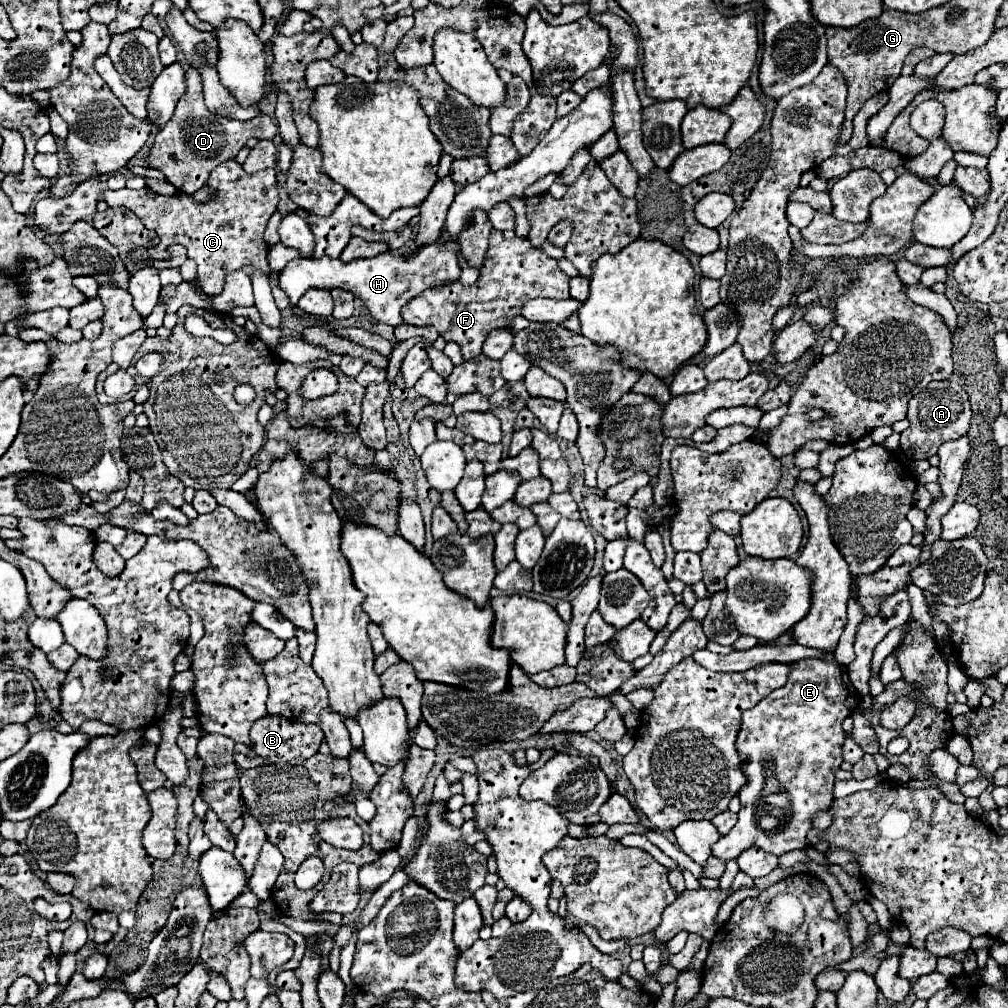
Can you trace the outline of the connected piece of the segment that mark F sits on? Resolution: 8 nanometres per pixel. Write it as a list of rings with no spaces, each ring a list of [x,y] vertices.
[[[499,230],[489,236],[489,250],[481,268],[479,280],[465,288],[459,282],[433,288],[403,306],[403,322],[415,326],[435,326],[435,330],[445,338],[461,346],[463,360],[471,360],[481,354],[481,346],[487,334],[495,328],[511,328],[515,316],[531,298],[569,298],[569,276],[559,268],[559,264],[549,258],[539,248],[533,248],[527,238],[505,240]]]

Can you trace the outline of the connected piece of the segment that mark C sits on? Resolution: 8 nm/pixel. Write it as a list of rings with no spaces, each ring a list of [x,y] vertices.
[[[227,160],[211,172],[205,186],[215,190],[215,196],[207,202],[195,202],[189,194],[177,192],[175,196],[159,196],[149,188],[141,190],[105,190],[105,202],[109,206],[125,206],[133,210],[141,222],[157,232],[161,248],[181,244],[187,248],[187,256],[197,262],[197,280],[201,290],[209,296],[221,294],[227,274],[241,270],[253,274],[257,270],[271,272],[267,264],[269,246],[263,240],[265,224],[277,210],[279,194],[273,168],[247,174],[237,160]]]

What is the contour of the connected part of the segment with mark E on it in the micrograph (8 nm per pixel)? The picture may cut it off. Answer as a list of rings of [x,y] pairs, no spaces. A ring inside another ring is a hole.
[[[799,660],[793,664],[789,680],[785,686],[775,688],[767,698],[763,698],[755,708],[743,712],[741,730],[737,734],[737,752],[741,758],[741,770],[747,778],[747,784],[739,790],[741,810],[739,820],[731,828],[729,834],[721,836],[713,844],[713,856],[719,856],[721,860],[737,858],[741,852],[745,852],[751,846],[759,846],[765,852],[783,854],[789,850],[805,848],[805,836],[811,830],[811,816],[815,812],[825,812],[833,802],[833,784],[835,784],[835,772],[839,770],[843,756],[841,748],[845,742],[845,732],[841,728],[841,722],[851,714],[851,710],[859,704],[859,694],[853,690],[853,686],[847,680],[845,668],[839,662],[823,662],[823,660]],[[773,816],[771,828],[765,828],[761,824],[761,818]]]

